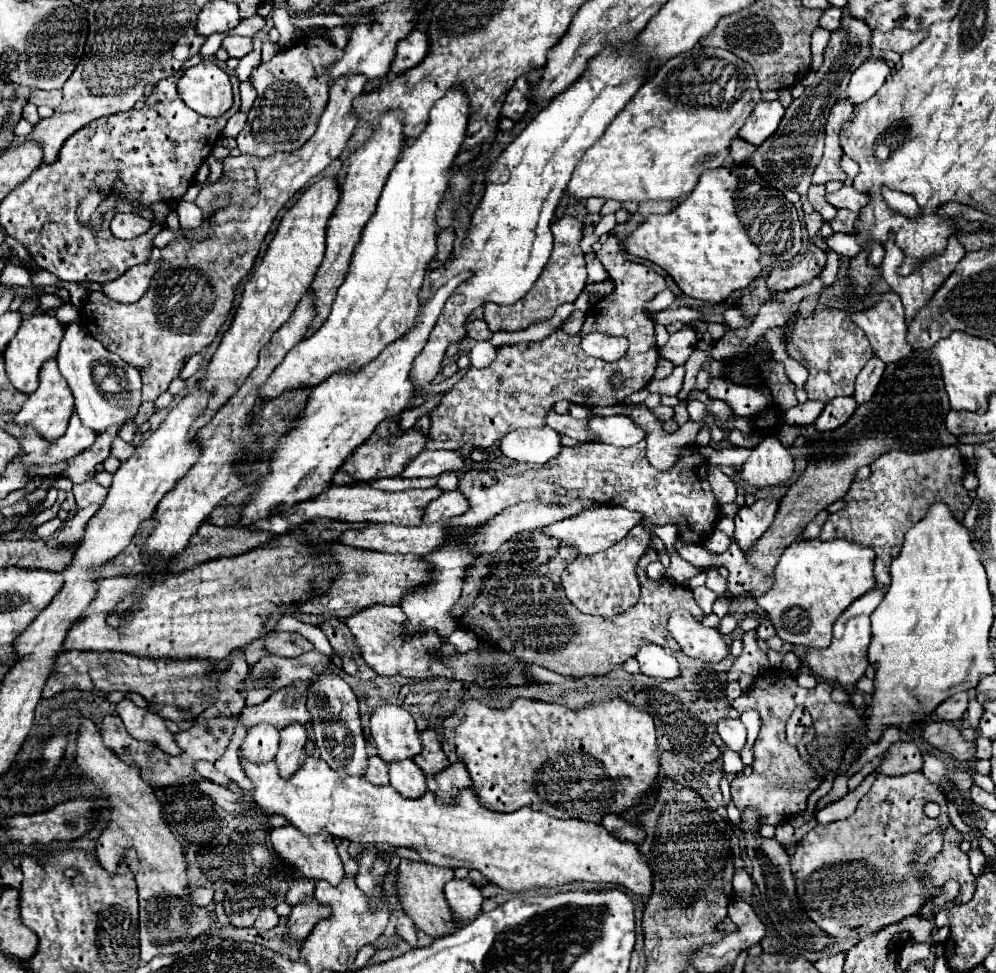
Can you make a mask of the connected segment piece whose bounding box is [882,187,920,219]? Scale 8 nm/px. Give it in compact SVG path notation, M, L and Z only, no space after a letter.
M884 187L882 189L882 197L884 197L886 205L892 211L902 213L908 219L918 219L920 207L918 207L918 203L916 203L916 199L912 195L906 195L906 193L900 193L900 191L890 191L888 187Z

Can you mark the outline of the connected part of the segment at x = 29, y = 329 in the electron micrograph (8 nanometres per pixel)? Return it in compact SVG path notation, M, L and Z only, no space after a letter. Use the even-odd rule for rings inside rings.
M32 315L28 319L22 321L16 337L6 345L4 349L4 361L6 361L6 373L10 371L10 381L12 385L22 391L22 393L34 393L34 389L38 387L38 371L42 367L42 363L50 361L56 357L58 351L58 341L64 335L64 325L50 315Z

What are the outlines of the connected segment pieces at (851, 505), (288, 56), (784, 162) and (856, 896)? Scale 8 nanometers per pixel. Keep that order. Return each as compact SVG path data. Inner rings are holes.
M940 447L920 453L890 451L870 463L872 475L866 481L854 481L846 493L848 507L832 513L822 527L820 539L846 539L856 545L866 545L876 551L874 577L878 585L888 587L890 583L890 561L900 553L902 539L912 523L926 515L926 509L934 501L946 501L958 521L964 519L970 507L968 491L962 487L966 465L956 447Z
M322 37L316 45L310 41L298 41L296 45L280 51L268 63L260 63L250 77L258 97L248 113L246 125L236 137L242 155L270 157L278 151L294 151L314 133L318 117L328 103L326 89L326 65L342 57L342 49Z
M828 7L820 17L820 27L834 33L824 51L824 63L816 71L816 81L790 103L790 107L786 109L786 115L782 117L782 123L778 125L778 131L770 139L766 139L758 147L758 151L746 161L754 165L772 187L780 191L796 191L802 197L808 193L814 165L824 151L824 125L826 125L828 113L832 105L840 99L840 95L846 91L850 73L854 73L854 69L872 55L868 45L872 31L864 21L858 21L848 13L842 15L842 9ZM840 17L842 17L842 27L840 27Z
M880 773L848 819L816 825L802 837L796 853L790 857L794 881L802 885L800 899L808 919L830 933L830 937L844 941L870 937L878 927L900 921L900 917L908 917L908 913L918 913L926 901L922 901L918 881L910 881L908 877L910 853L914 851L914 841L934 827L942 827L944 833L952 837L952 841L944 843L940 857L930 861L934 885L942 887L948 879L958 879L958 901L970 901L974 895L974 875L968 867L968 855L958 847L958 831L948 819L946 797L922 773L898 777ZM930 801L942 809L936 819L924 813L924 805Z

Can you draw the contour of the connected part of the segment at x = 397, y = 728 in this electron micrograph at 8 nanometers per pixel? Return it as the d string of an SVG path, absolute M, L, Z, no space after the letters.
M382 701L370 715L370 731L378 749L378 757L386 763L412 759L420 753L418 729L412 715L394 703Z

